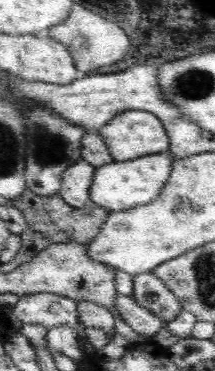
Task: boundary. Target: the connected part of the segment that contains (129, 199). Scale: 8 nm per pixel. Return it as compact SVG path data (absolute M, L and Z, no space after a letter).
M167 150L157 154L143 155L125 162L113 162L96 168L90 189L90 199L110 212L125 211L131 207L147 205L156 197L171 175L174 155Z

